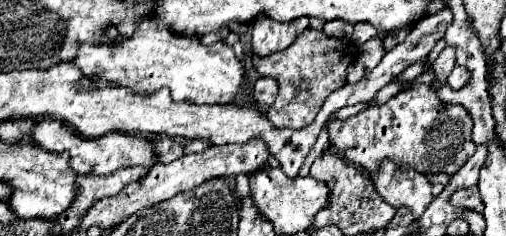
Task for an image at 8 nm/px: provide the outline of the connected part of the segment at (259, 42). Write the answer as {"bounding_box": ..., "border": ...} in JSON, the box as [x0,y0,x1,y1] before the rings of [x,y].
{"bounding_box":[251,16,309,58],"border":[[[267,16],[257,18],[257,20],[253,22],[253,42],[251,42],[251,50],[253,50],[253,54],[259,56],[259,58],[269,56],[269,54],[273,54],[275,50],[281,52],[281,50],[285,50],[287,46],[291,46],[291,44],[295,42],[295,38],[297,38],[307,26],[309,26],[309,20],[307,20],[307,18],[295,18],[295,20],[291,20],[291,22],[273,22],[273,20],[269,20]]]}

